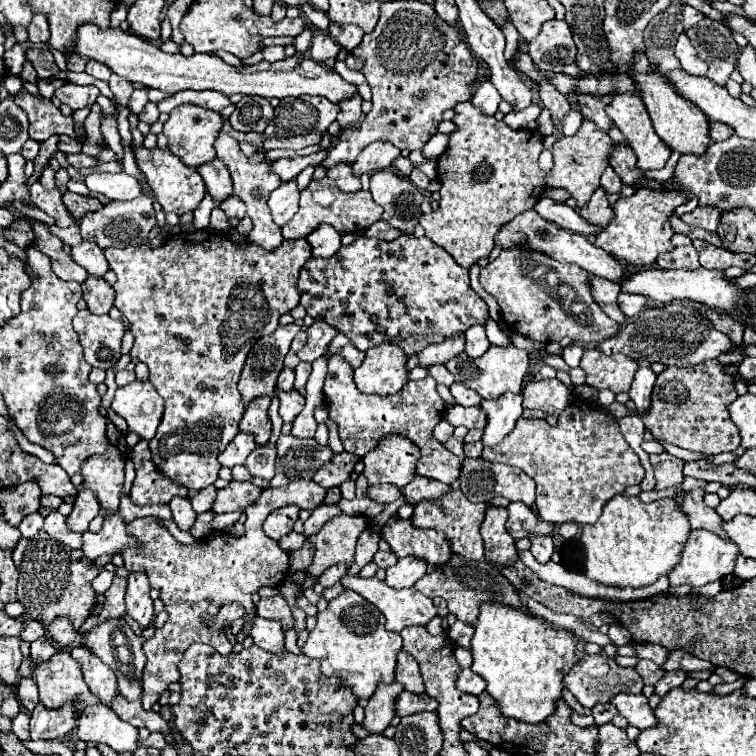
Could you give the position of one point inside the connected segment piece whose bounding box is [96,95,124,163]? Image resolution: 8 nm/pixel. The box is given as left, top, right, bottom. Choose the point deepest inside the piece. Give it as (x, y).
(109, 127)

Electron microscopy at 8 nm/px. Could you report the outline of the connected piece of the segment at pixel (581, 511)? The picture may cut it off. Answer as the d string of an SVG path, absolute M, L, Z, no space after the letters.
M574 397L572 405L560 413L558 423L552 427L544 419L518 419L514 431L510 431L500 445L484 447L482 457L492 463L508 463L522 469L530 479L536 483L536 509L540 515L546 515L546 521L560 521L562 523L594 523L604 503L622 493L630 485L640 485L644 479L644 469L638 461L638 455L630 449L626 439L620 433L616 417L612 417L604 407L594 401Z

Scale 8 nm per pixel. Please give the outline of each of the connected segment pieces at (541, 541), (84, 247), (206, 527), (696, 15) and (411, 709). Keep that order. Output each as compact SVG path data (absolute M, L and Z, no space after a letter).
M530 537L532 541L532 555L536 557L536 561L540 563L548 563L552 553L554 553L554 545L552 545L552 537Z
M82 241L80 245L72 247L72 259L90 275L104 277L104 273L108 271L108 263L102 249L98 245L92 245L92 241Z
M212 511L200 513L198 519L194 521L194 525L192 525L192 529L190 529L188 533L190 533L192 537L196 537L196 539L204 537L206 533L210 533L210 523L212 523L212 519L214 519L214 513L212 513Z
M684 5L684 11L682 11L682 23L684 23L686 29L690 29L692 25L696 25L696 23L702 21L702 19L704 19L704 15L702 15L700 11L696 11L696 9L690 7L690 5Z
M402 691L398 701L396 701L396 711L398 711L400 717L414 715L414 713L420 713L420 711L436 711L436 709L438 709L438 701L428 697L426 693L416 695L416 693L410 693L410 691Z

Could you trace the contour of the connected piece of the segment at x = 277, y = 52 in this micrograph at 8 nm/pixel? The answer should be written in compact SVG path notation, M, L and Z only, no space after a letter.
M280 45L263 48L263 55L264 59L271 63L282 60L286 57L284 47Z

